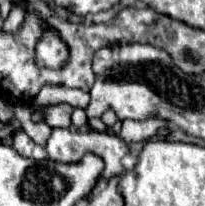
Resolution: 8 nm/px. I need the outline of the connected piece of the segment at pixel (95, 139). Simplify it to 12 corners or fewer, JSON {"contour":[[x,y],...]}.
{"contour":[[53,128],[45,152],[57,162],[77,162],[85,152],[105,160],[107,180],[121,174],[129,152],[111,132]]}

